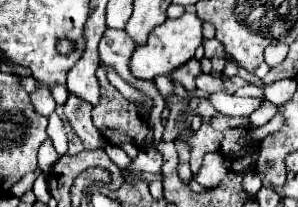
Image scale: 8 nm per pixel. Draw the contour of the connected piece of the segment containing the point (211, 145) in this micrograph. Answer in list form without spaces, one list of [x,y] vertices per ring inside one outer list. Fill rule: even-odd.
[[[208,122],[200,126],[200,130],[192,132],[191,130],[183,131],[177,139],[186,141],[190,146],[190,168],[192,174],[200,170],[200,162],[206,152],[216,152],[220,148],[224,134],[216,132]]]

